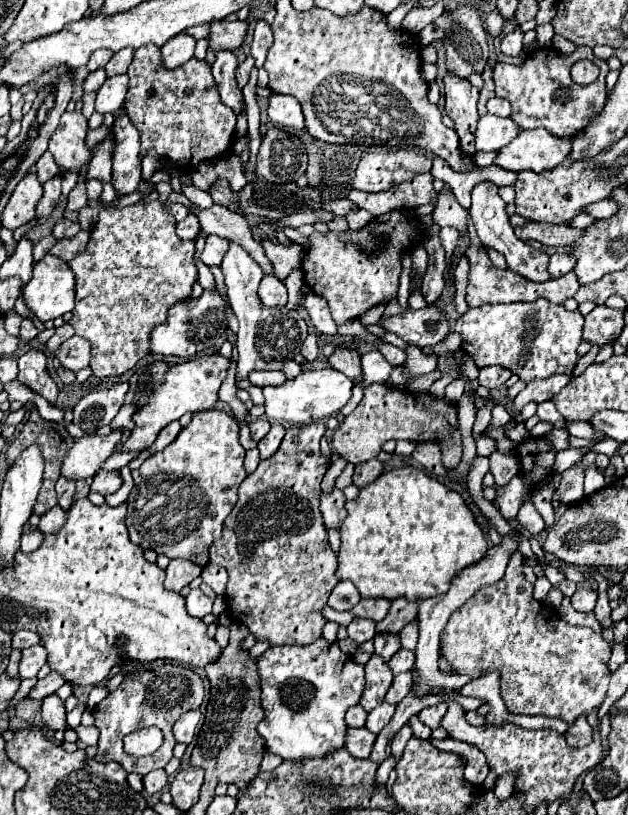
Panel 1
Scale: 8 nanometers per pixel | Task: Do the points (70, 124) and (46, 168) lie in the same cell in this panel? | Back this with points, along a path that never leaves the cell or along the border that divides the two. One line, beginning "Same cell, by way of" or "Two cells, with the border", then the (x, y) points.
Two cells, with the border (48, 151), (51, 152), (53, 158), (55, 159), (55, 162), (61, 169)

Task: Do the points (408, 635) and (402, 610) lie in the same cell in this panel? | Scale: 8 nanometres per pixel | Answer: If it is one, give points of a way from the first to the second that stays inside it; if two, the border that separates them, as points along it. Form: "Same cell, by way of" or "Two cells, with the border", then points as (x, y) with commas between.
Two cells, with the border (399, 635), (401, 630), (407, 624), (413, 622), (413, 620), (418, 618)

